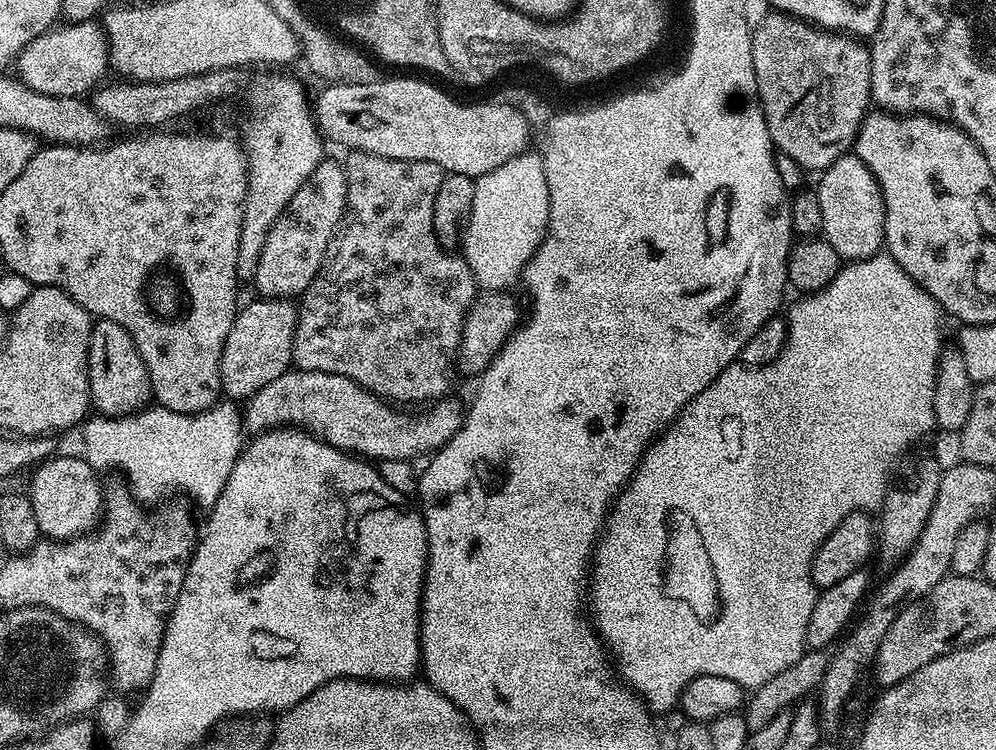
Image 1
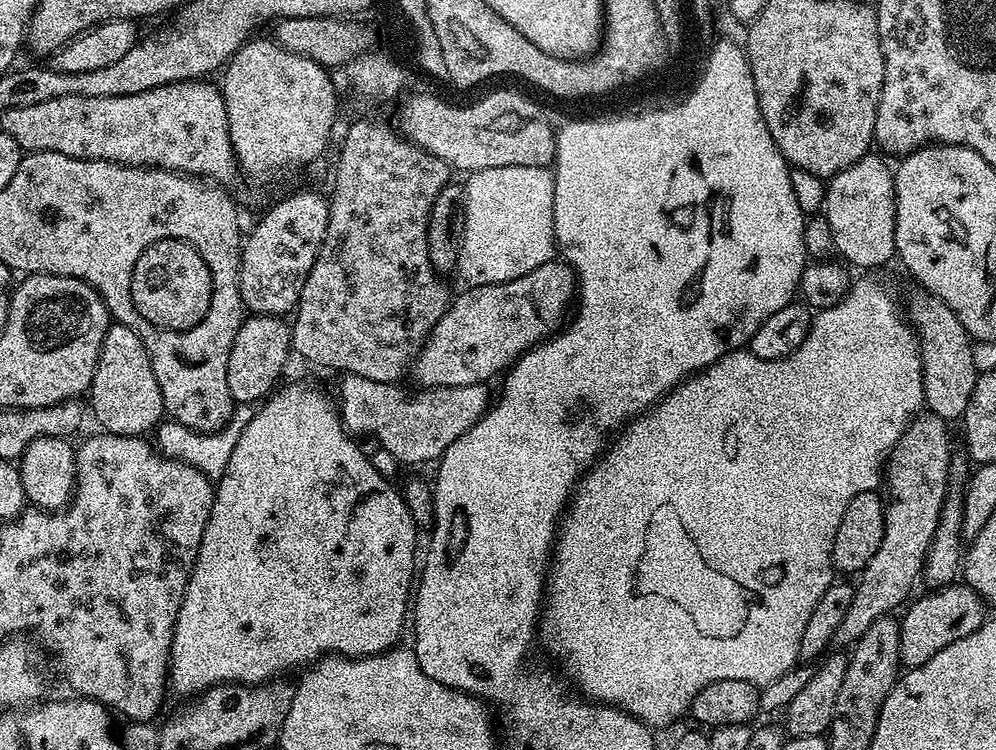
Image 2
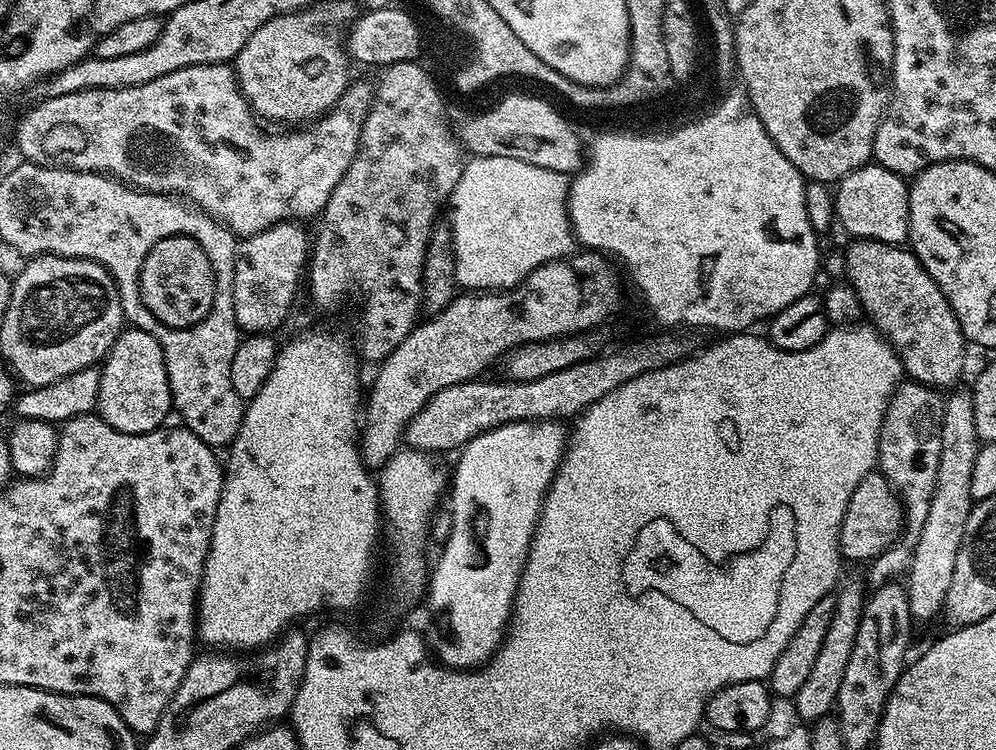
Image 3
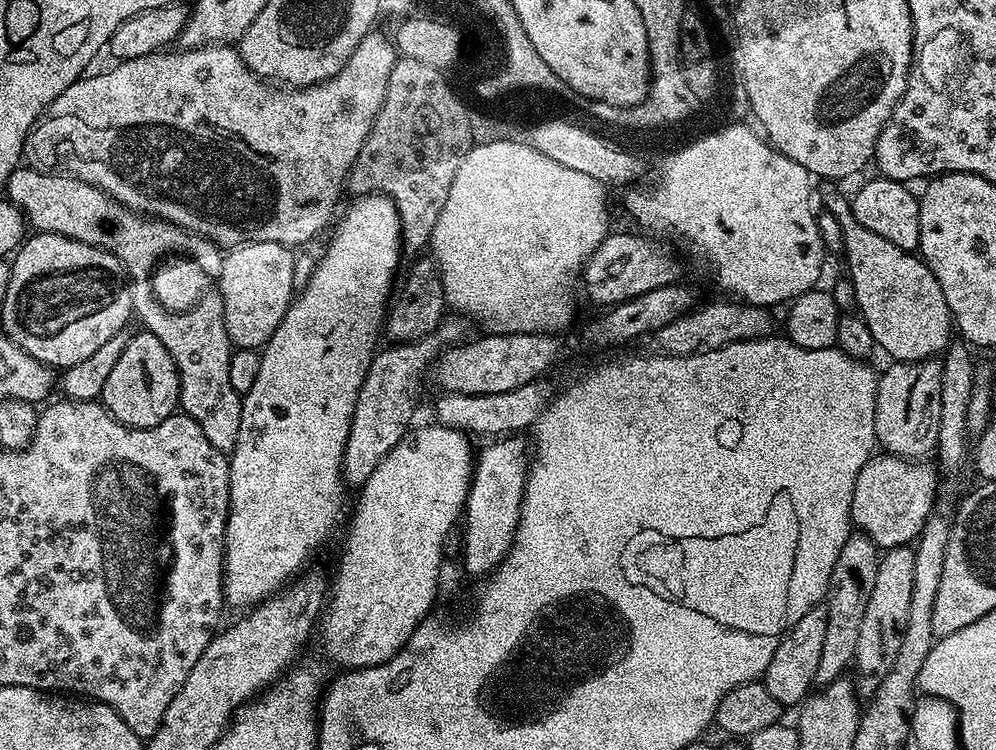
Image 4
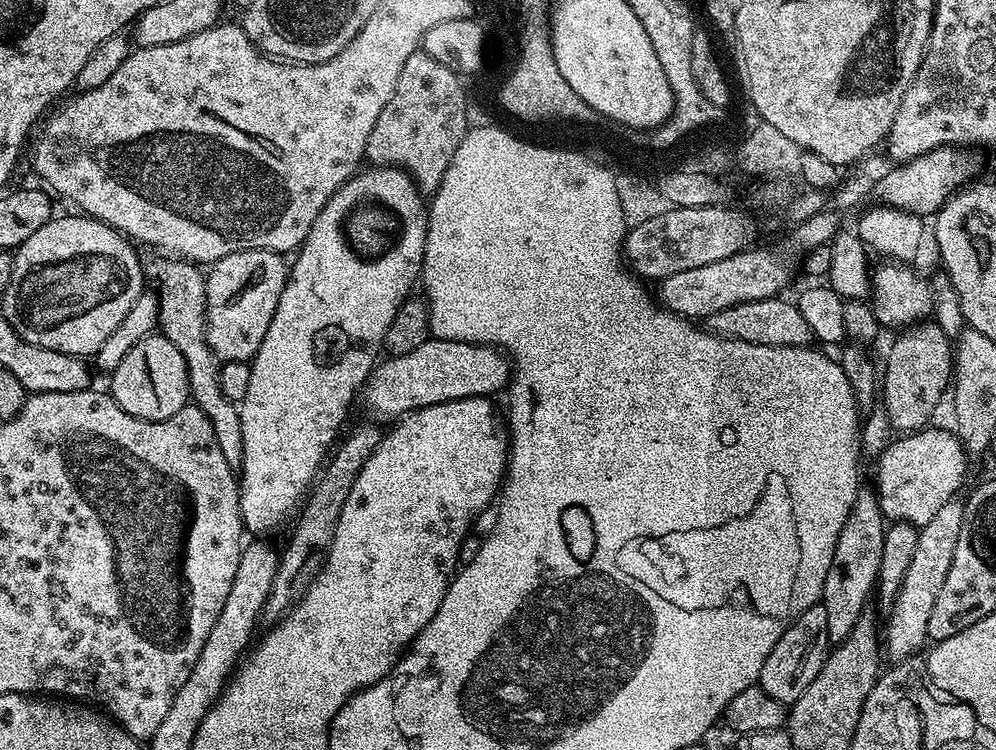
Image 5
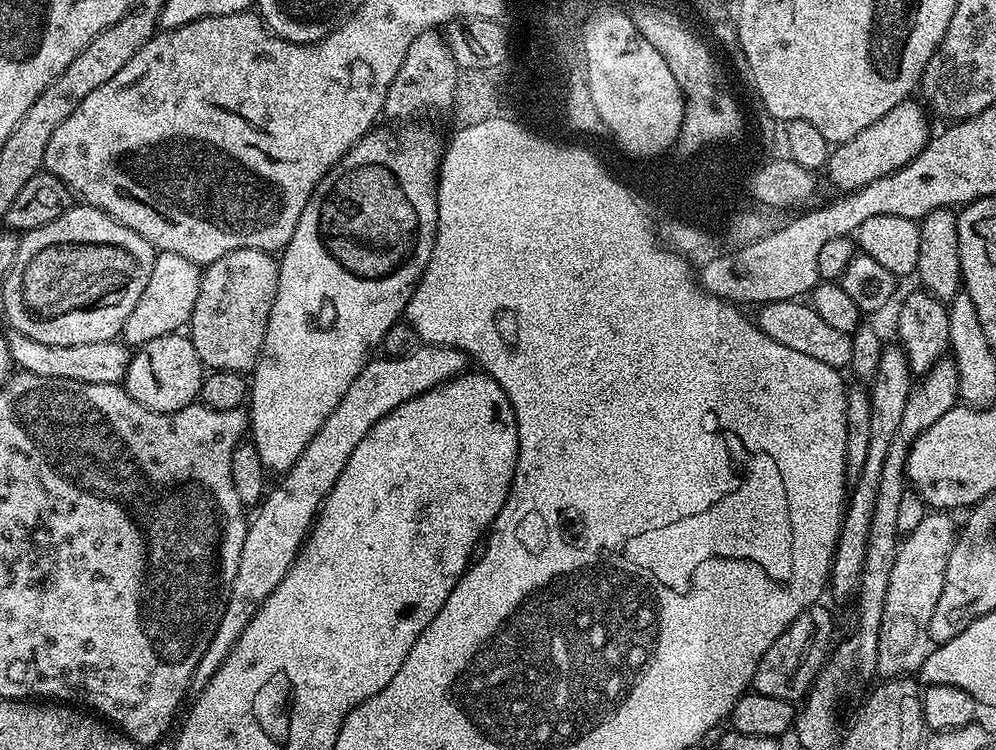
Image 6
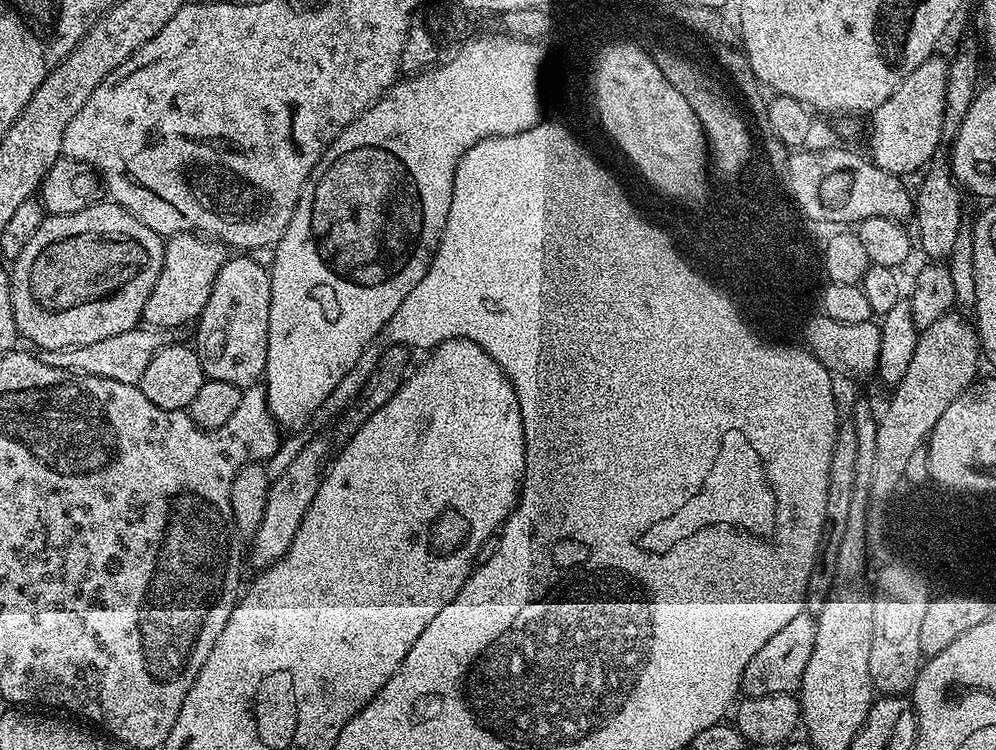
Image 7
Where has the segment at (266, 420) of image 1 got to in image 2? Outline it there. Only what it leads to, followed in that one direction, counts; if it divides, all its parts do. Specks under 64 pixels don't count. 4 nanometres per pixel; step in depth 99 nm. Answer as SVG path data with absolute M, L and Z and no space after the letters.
M344 374L340 380L338 411L344 429L353 437L373 436L379 447L390 450L401 465L439 461L452 443L470 430L490 407L488 388L483 384L426 388L417 396L404 396L400 386L370 382L358 374Z

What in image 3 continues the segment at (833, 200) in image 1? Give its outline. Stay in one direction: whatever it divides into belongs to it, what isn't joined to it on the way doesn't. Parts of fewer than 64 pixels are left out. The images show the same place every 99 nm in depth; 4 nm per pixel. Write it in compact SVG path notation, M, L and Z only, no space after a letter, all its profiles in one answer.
M875 162L863 164L858 170L854 170L850 174L843 176L835 185L834 195L836 197L836 218L839 227L844 227L849 232L849 237L857 240L877 240L878 243L886 243L892 245L903 245L908 238L908 189L910 187L909 181L905 177L900 176L897 172L891 172Z

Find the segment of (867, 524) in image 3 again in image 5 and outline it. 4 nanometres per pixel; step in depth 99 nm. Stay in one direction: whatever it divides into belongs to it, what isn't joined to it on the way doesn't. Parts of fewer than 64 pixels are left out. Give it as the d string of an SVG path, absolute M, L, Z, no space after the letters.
M925 426L919 432L901 435L876 460L874 491L880 499L880 510L885 521L904 521L922 526L938 514L946 502L957 499L970 457L964 451L955 431Z

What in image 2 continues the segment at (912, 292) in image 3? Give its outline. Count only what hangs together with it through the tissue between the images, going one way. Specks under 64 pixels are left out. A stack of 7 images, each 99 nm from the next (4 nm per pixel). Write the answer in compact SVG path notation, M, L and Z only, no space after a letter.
M918 293L910 302L909 321L919 338L923 364L924 403L927 411L949 422L959 421L969 405L979 372L973 358L973 341L957 315L937 296Z

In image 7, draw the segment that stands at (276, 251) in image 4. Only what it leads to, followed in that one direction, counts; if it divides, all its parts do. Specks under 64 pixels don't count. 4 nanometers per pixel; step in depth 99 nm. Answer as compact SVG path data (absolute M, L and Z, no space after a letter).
M251 255L233 256L233 260L225 259L218 278L214 278L210 298L206 298L206 306L195 321L194 347L207 379L230 382L230 386L243 390L259 385L266 370L272 278L269 269L251 260Z

